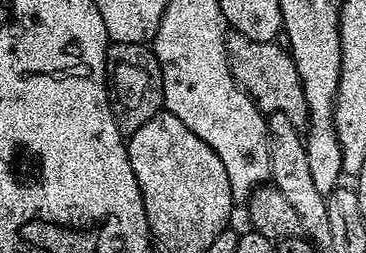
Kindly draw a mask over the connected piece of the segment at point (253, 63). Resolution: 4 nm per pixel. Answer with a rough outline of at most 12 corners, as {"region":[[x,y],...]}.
{"region":[[226,34],[234,80],[262,113],[307,123],[296,62],[281,43]]}

